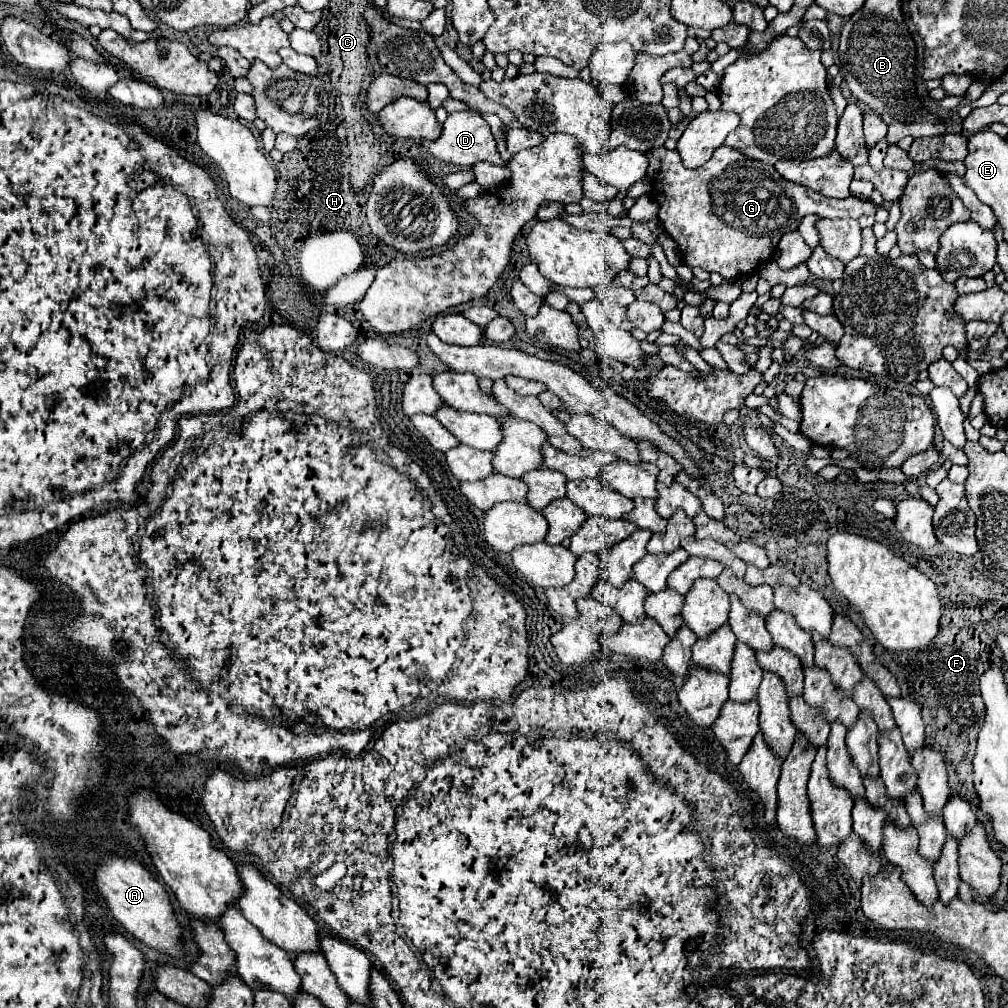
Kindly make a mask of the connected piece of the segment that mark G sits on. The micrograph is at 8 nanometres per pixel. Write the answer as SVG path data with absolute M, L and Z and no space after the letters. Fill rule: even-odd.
M722 145L718 147L712 157L698 169L688 169L682 163L682 157L674 151L668 151L664 147L654 149L654 155L662 159L662 167L658 173L658 191L654 191L654 199L660 205L658 219L666 227L666 233L674 239L684 263L694 269L702 267L706 271L716 271L724 279L738 279L740 275L750 275L754 269L768 259L772 259L774 249L782 237L782 233L792 231L798 227L804 215L818 213L822 217L852 217L858 219L862 215L876 215L878 205L872 201L862 201L858 197L848 199L830 199L822 197L820 193L814 193L812 189L806 189L802 185L796 185L792 181L786 181L772 165L754 161L744 157L742 153ZM708 209L708 217L700 211Z

